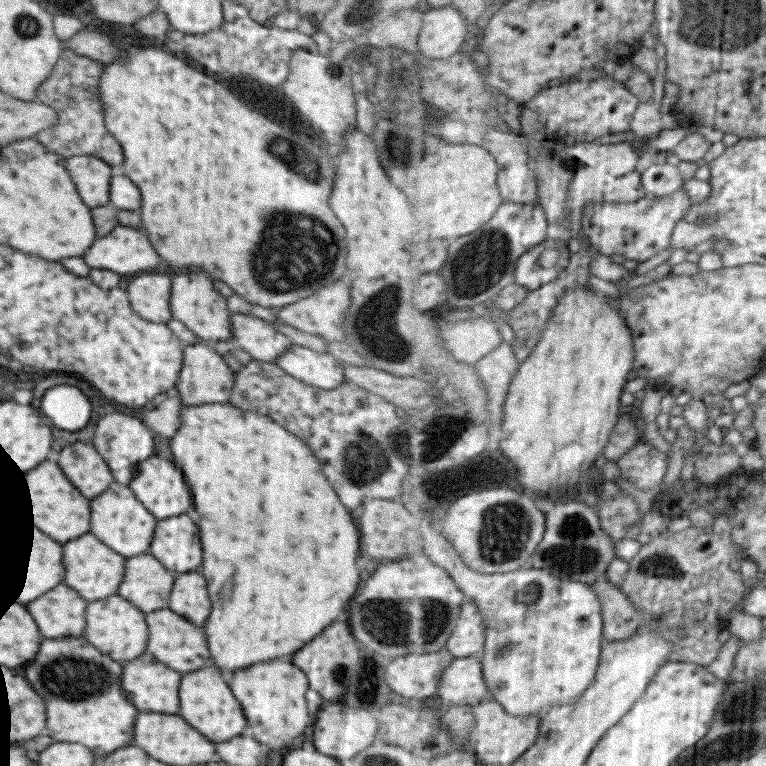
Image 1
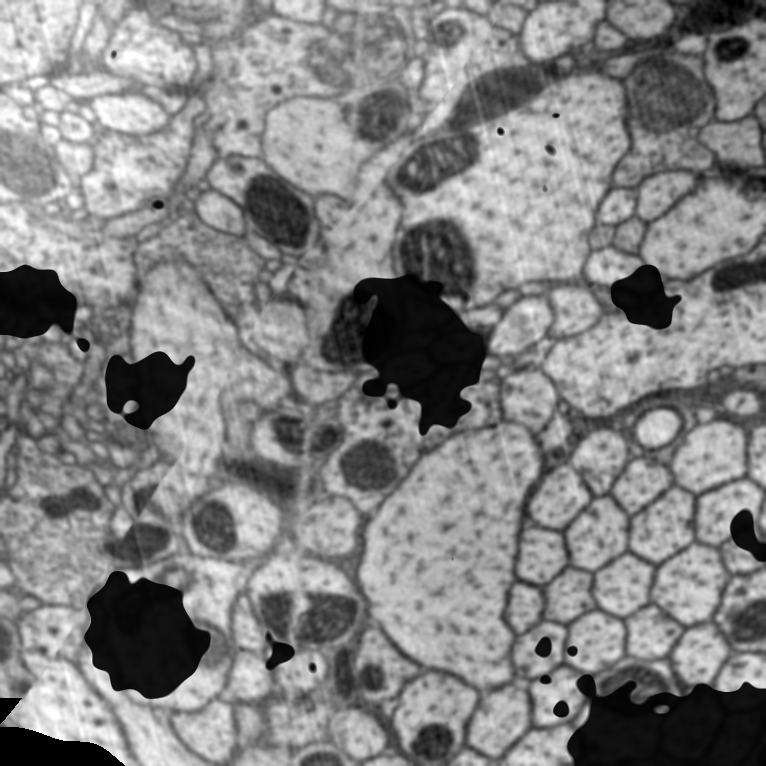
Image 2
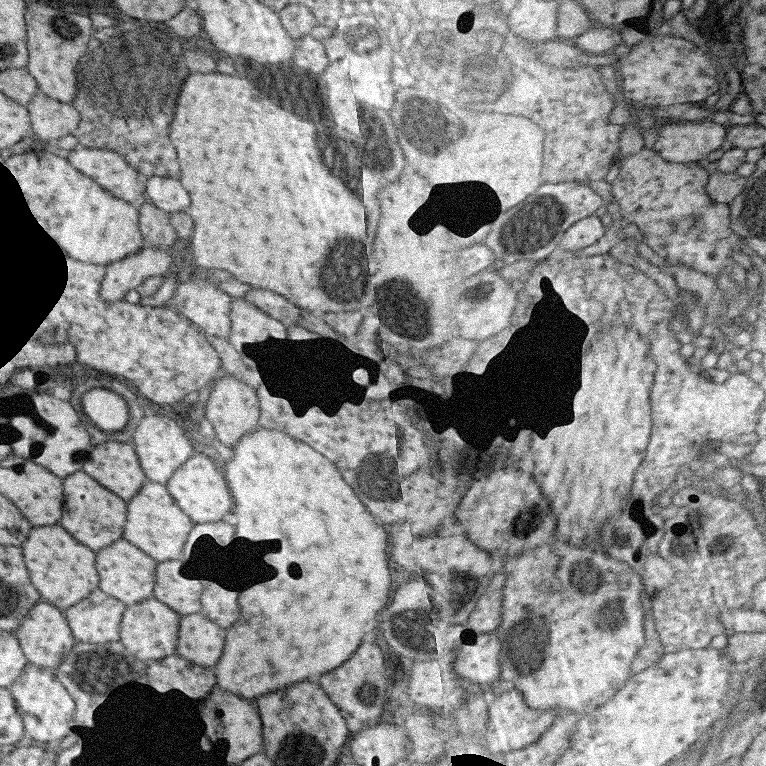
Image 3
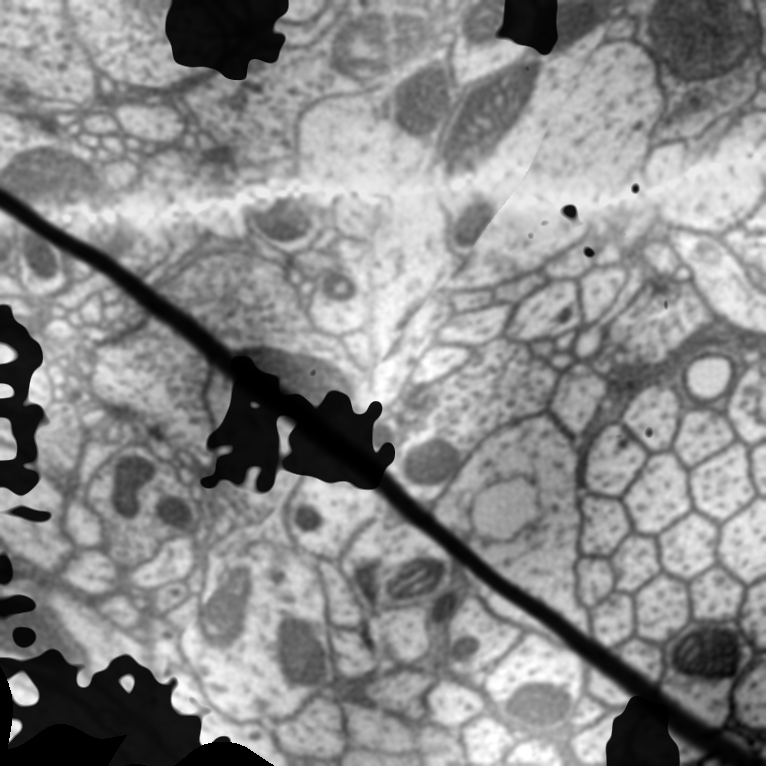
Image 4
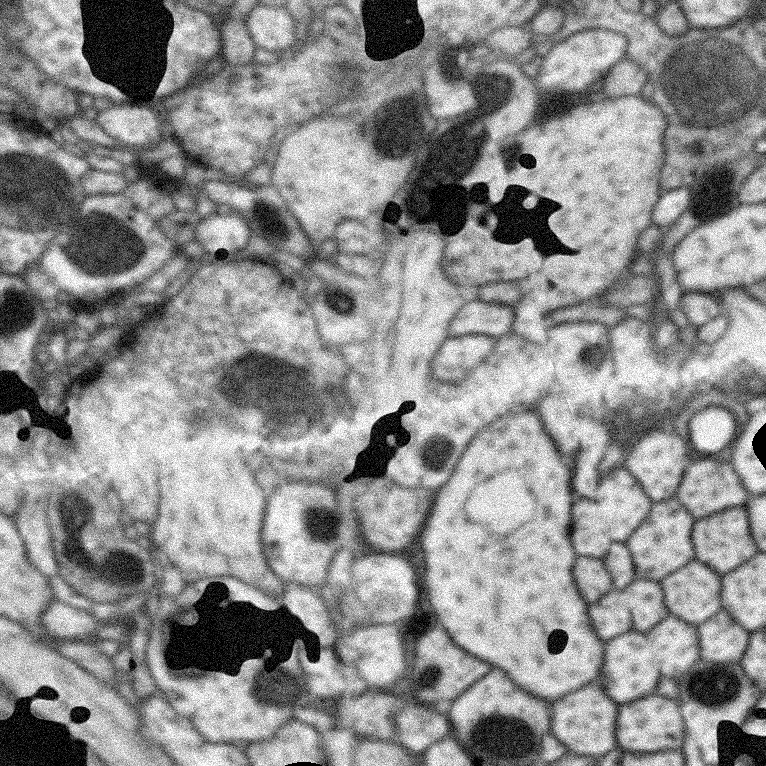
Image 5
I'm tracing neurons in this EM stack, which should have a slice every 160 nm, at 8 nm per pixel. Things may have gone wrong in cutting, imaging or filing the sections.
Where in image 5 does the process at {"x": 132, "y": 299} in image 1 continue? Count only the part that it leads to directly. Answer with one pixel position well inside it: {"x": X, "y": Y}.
{"x": 635, "y": 361}

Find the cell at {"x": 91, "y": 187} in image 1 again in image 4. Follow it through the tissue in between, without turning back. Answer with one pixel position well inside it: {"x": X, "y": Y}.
{"x": 746, "y": 132}

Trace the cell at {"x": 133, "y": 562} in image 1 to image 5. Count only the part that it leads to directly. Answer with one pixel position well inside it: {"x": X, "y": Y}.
{"x": 642, "y": 604}

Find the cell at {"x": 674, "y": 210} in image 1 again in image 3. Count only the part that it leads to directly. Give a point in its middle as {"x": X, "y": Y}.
{"x": 726, "y": 188}

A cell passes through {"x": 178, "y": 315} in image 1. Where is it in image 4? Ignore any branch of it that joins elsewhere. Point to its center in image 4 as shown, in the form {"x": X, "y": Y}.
{"x": 554, "y": 308}

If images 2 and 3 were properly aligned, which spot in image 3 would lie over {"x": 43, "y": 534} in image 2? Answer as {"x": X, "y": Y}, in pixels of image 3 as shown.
{"x": 727, "y": 572}

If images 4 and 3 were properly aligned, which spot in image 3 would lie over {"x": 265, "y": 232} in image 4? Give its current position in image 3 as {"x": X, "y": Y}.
{"x": 554, "y": 241}

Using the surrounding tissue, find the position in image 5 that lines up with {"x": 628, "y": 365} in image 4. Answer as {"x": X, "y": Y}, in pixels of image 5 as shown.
{"x": 634, "y": 405}

